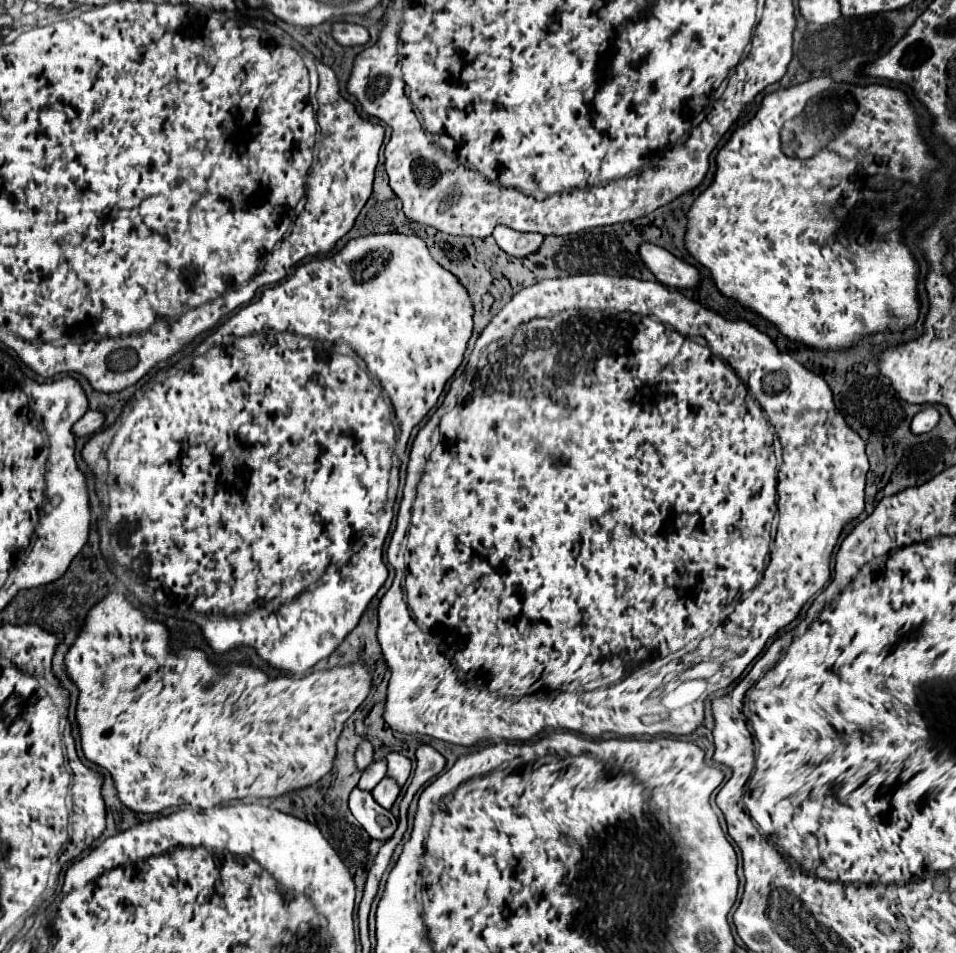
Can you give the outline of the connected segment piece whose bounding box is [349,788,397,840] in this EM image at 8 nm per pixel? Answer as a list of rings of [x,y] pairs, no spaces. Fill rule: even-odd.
[[[355,788],[349,796],[349,810],[365,828],[365,832],[375,840],[389,840],[397,828],[395,816],[381,808],[371,794],[365,794],[359,788]]]

